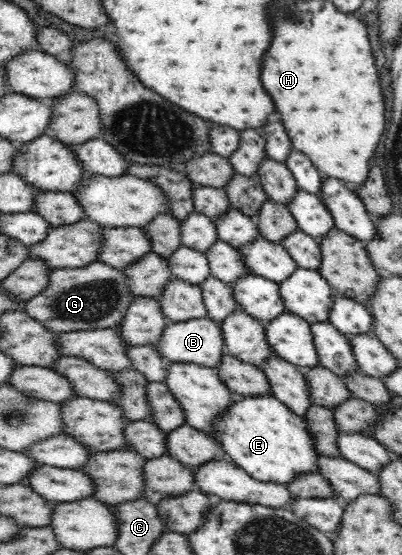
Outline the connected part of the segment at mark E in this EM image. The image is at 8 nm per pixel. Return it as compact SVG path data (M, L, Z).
M273 395L262 397L234 397L234 403L214 419L212 438L220 442L223 453L228 453L238 467L252 478L262 482L272 482L286 486L303 474L320 474L320 454L316 452L314 438L306 428L306 420L296 415L286 404Z

